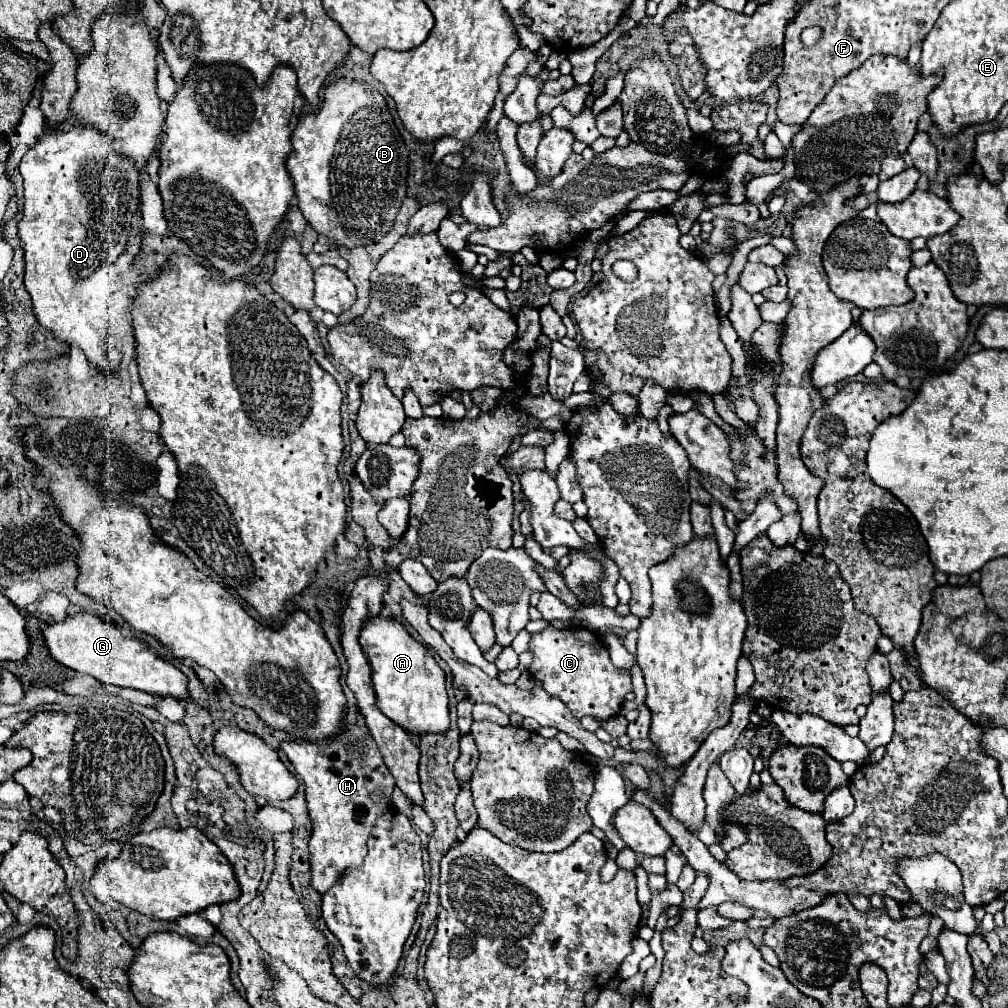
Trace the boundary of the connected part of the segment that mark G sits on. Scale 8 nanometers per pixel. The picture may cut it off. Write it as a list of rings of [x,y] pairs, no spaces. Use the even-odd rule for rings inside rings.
[[[80,612],[68,616],[64,622],[54,622],[44,626],[42,632],[54,660],[72,668],[74,672],[88,674],[104,684],[134,688],[154,696],[172,696],[190,702],[186,690],[188,678],[172,662],[160,658],[158,652],[146,646],[142,640],[134,636],[124,636],[114,624],[104,622],[100,616]]]

